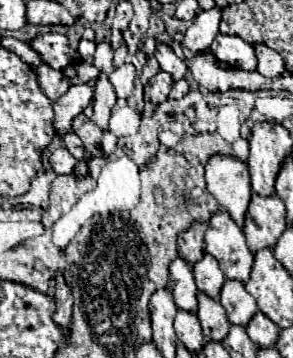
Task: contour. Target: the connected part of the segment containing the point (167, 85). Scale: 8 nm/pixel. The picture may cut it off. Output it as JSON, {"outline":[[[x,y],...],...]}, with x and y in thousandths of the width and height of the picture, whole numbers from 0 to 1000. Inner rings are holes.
{"outline":[[[546,196],[526,218],[512,218],[512,229],[491,246],[491,279],[512,279],[519,291],[546,291],[573,274],[580,251],[594,240],[587,207],[560,207],[560,196]]]}

